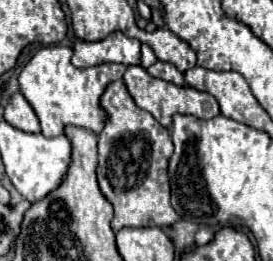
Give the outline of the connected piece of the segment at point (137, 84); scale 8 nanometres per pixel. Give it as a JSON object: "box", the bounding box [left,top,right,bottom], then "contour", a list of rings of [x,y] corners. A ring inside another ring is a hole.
{"box":[123,65,219,127],"contour":[[[137,65],[127,67],[123,81],[125,81],[127,91],[131,93],[133,101],[137,103],[137,107],[149,111],[163,127],[171,127],[171,117],[175,113],[195,115],[199,119],[211,119],[211,117],[217,117],[219,115],[219,105],[217,105],[217,101],[209,93],[197,91],[193,87],[175,87],[173,83],[167,83],[163,79],[151,77],[143,67],[137,67]]]}

